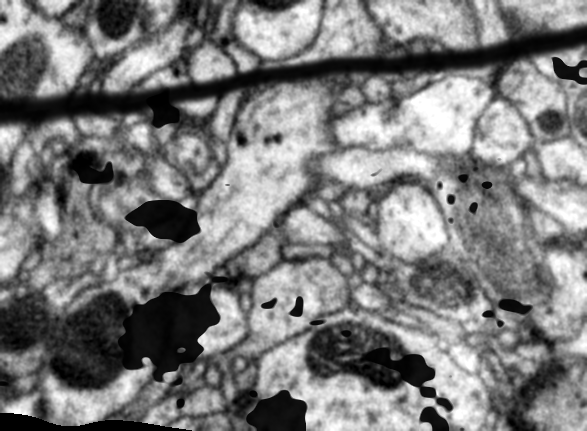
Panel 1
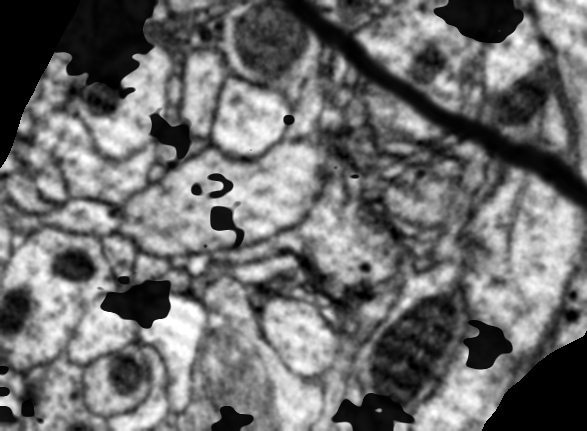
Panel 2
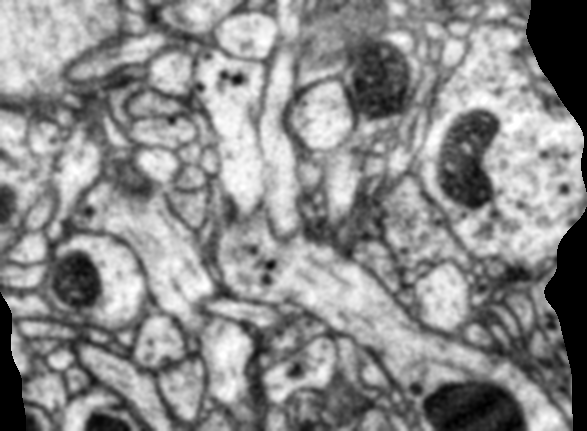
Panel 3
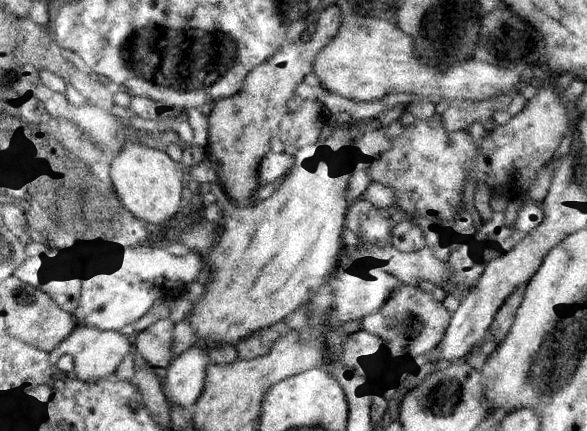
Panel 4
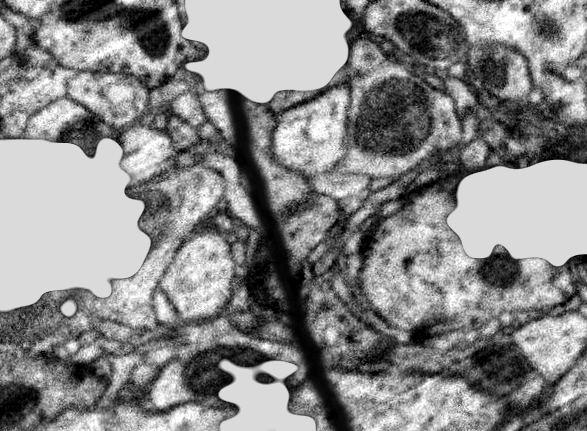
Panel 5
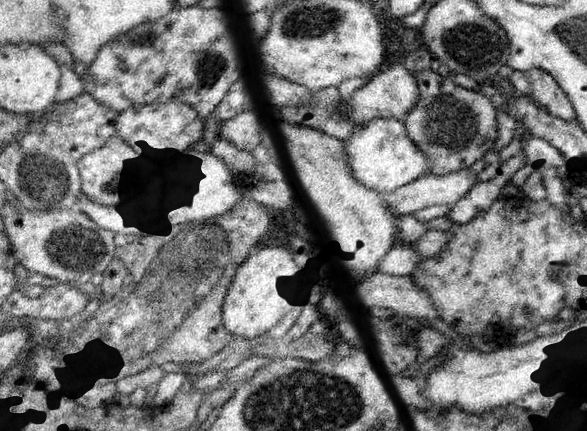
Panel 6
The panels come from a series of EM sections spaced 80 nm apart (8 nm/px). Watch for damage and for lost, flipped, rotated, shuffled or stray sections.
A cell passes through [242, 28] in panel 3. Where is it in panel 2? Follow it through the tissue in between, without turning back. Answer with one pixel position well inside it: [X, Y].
[147, 418]

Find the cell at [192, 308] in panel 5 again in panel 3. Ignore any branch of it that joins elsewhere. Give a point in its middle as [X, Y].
[323, 118]

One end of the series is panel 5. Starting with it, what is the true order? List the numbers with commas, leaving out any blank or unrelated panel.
5, 2, 6, 4, 1, 3

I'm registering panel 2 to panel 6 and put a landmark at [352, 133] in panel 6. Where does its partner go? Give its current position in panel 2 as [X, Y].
[220, 126]

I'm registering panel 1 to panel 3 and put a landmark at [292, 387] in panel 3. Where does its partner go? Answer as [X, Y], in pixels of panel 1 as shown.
[139, 151]

